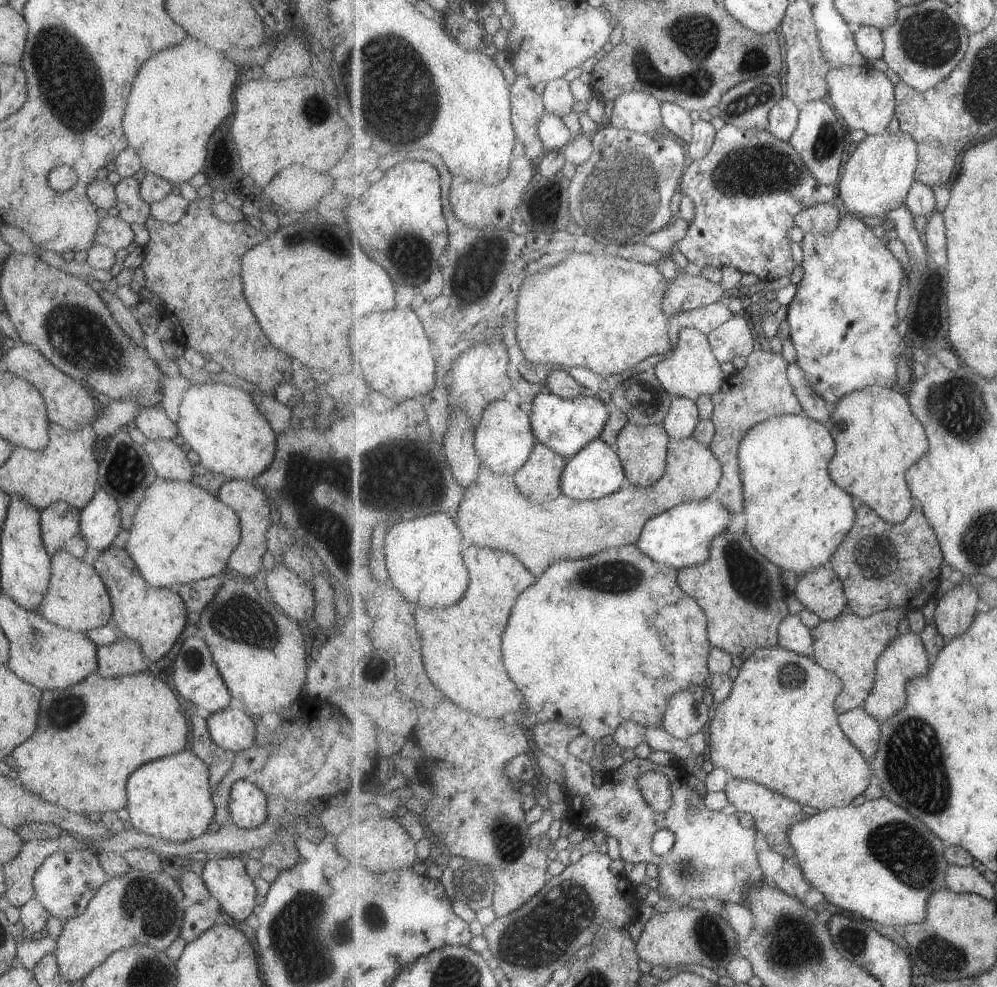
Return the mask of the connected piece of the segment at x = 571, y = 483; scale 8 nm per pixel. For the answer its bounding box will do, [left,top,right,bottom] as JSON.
[562,438,626,501]

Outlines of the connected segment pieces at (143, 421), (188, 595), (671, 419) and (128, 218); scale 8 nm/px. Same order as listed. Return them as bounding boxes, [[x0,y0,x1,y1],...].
[[134,404,178,441],[175,577,222,612],[663,396,701,440],[114,177,150,224]]

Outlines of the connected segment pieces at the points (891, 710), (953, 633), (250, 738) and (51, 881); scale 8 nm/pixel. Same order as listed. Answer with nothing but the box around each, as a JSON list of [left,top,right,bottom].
[[863,632,932,723],[935,582,980,641],[206,707,255,754],[33,849,109,923]]

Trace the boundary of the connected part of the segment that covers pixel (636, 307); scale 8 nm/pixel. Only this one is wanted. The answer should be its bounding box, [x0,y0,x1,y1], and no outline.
[518,254,731,376]

